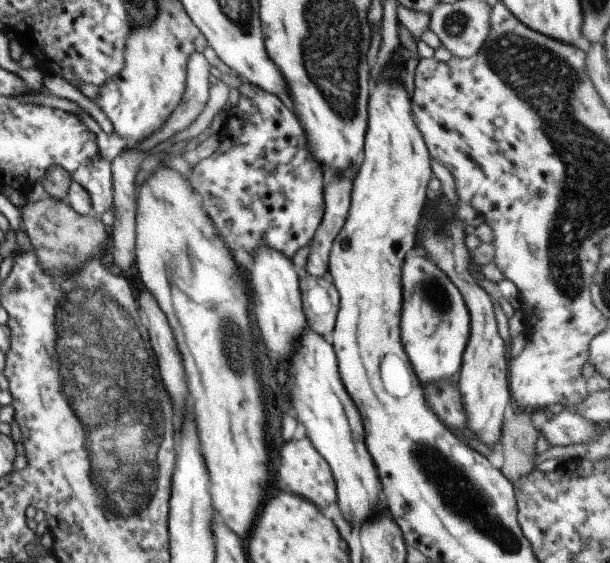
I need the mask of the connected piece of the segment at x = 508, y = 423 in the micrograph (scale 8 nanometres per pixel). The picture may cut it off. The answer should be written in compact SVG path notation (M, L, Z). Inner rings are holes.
M518 412L509 414L501 430L501 444L504 455L504 465L500 469L513 486L520 477L528 474L536 467L535 444L540 432L532 423L530 413Z

